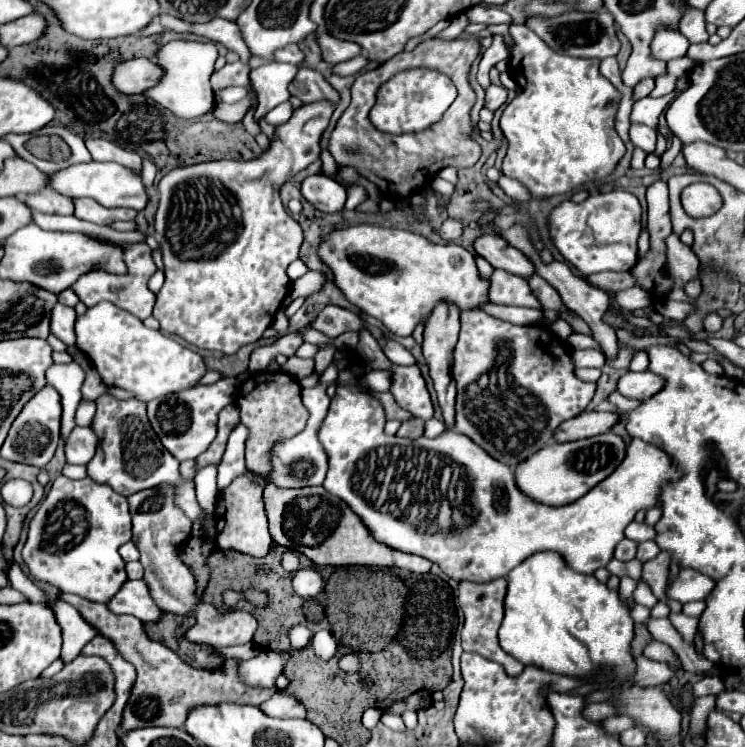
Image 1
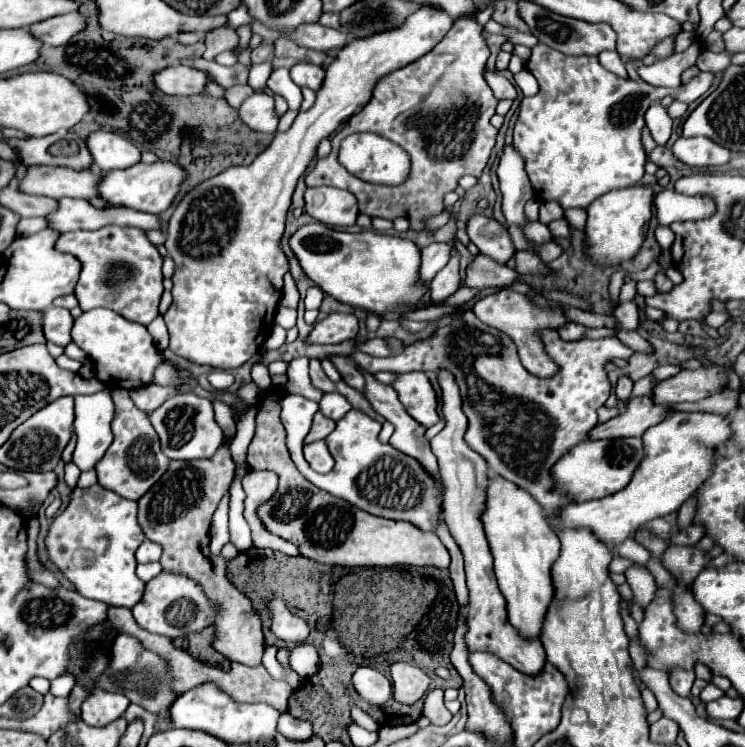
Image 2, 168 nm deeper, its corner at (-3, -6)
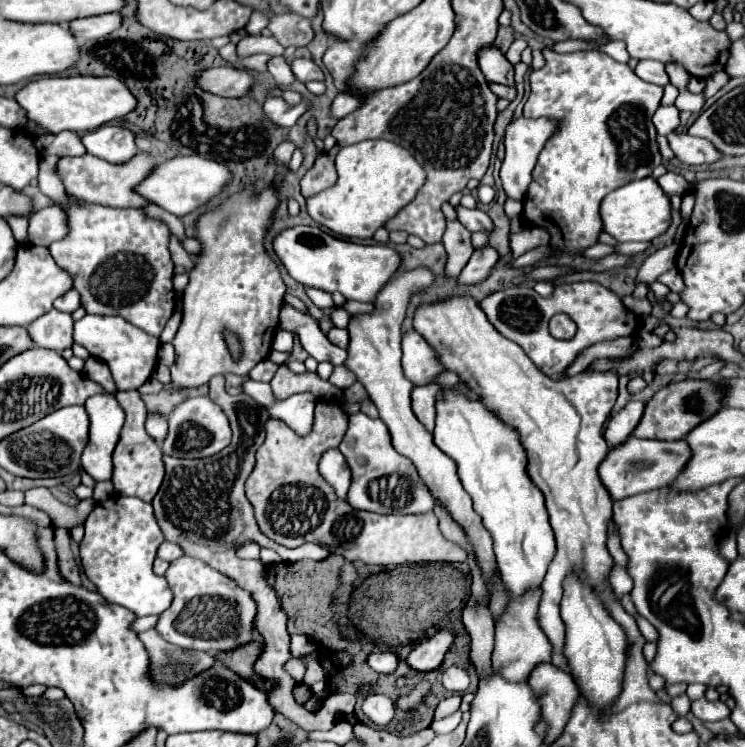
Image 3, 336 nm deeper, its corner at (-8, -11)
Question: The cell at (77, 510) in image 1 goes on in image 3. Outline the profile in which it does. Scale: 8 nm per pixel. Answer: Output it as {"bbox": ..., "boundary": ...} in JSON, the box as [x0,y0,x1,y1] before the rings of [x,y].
{"bbox":[80,494,172,616],"boundary":[[[116,494],[106,502],[98,502],[88,516],[86,536],[80,544],[80,560],[88,578],[108,602],[124,606],[136,612],[136,616],[162,614],[172,604],[172,590],[166,578],[156,576],[152,570],[162,542],[164,536],[156,524],[152,504]]]}

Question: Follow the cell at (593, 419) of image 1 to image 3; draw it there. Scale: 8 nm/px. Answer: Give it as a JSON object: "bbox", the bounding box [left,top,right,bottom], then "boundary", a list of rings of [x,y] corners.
{"bbox":[634,378,726,440],"boundary":[[[686,378],[682,382],[670,384],[654,394],[654,398],[646,404],[644,416],[634,430],[636,438],[652,438],[652,440],[680,440],[690,430],[694,430],[700,422],[714,416],[724,408],[726,386],[720,380],[692,380]]]}

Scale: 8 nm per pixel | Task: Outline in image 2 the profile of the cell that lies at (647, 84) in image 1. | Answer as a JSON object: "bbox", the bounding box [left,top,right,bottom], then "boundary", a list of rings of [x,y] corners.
{"bbox":[639,39,705,87],"boundary":[[[695,39],[689,49],[683,53],[675,53],[669,59],[663,59],[659,65],[641,65],[639,75],[653,87],[679,87],[681,73],[695,65],[699,53],[705,49],[701,39]]]}

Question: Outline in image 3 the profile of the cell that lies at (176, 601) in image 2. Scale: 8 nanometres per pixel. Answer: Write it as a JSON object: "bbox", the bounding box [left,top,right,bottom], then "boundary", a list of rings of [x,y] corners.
{"bbox":[156,556,258,652],"boundary":[[[192,556],[170,562],[166,578],[174,592],[174,600],[156,624],[156,630],[160,630],[164,640],[186,650],[208,652],[232,652],[234,648],[256,640],[258,632],[254,628],[254,618],[258,606],[250,592],[240,588],[232,578]]]}

